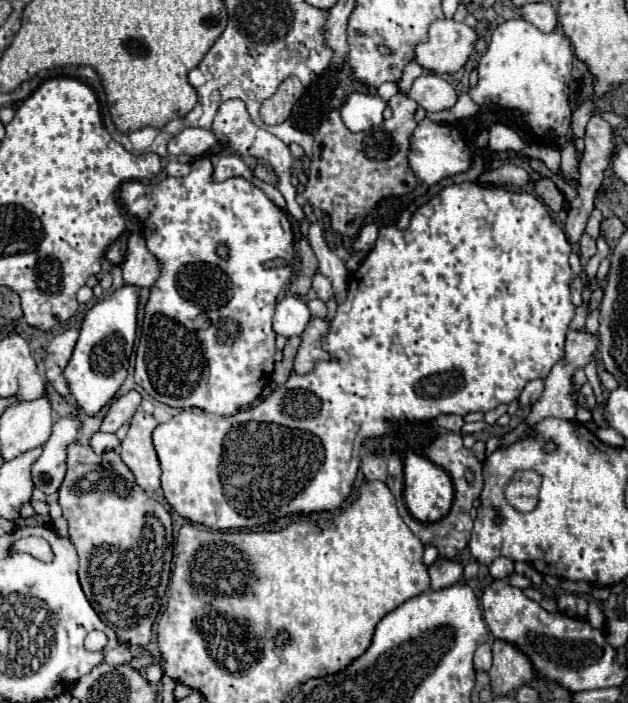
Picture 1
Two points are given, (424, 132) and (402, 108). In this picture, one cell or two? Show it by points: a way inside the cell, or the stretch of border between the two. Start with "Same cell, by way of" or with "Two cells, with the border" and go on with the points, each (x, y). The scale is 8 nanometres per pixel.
Two cells, with the border (419, 183), (413, 171), (409, 169), (407, 153), (410, 149), (411, 135), (414, 133), (415, 127), (426, 117)

